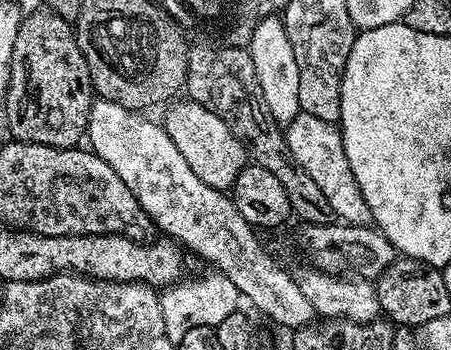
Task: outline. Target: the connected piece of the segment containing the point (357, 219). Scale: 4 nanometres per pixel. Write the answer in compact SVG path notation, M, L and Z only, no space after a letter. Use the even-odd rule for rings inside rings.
M302 111L291 123L285 124L284 134L290 158L304 169L304 173L308 173L308 177L312 177L312 181L316 181L320 193L324 193L328 200L331 212L341 222L357 227L367 226L371 222L368 201L364 201L364 193L360 193L360 185L356 185L356 177L352 177L339 124L320 121L320 117L312 117L312 113Z

